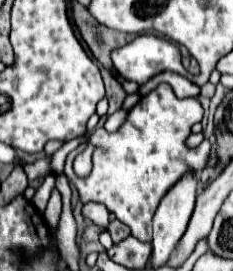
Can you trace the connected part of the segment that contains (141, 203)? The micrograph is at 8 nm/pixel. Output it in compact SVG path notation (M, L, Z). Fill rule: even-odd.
M159 84L155 90L151 90L147 96L143 96L129 112L127 120L121 124L121 128L113 134L105 132L103 128L95 128L95 132L89 136L85 144L79 144L73 152L69 152L65 160L65 176L75 184L81 202L101 202L109 208L109 212L115 212L115 216L131 228L131 234L139 240L149 242L151 240L151 218L159 206L159 200L163 194L173 186L175 180L179 180L187 170L203 170L207 166L212 145L205 139L199 146L189 150L185 146L185 138L191 134L191 126L203 118L203 108L197 98L177 98L169 84ZM87 146L95 146L93 150L93 170L89 176L79 178L73 172L73 160L79 152L83 152Z

